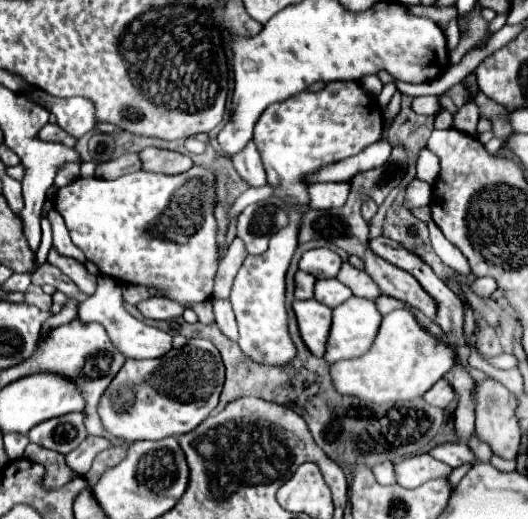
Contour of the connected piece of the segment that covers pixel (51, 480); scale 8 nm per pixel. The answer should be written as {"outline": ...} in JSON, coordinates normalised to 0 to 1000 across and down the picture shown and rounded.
{"outline":[[[55,855],[47,863],[47,882],[81,894],[81,902],[85,902],[81,933],[85,933],[85,940],[116,940],[131,925],[138,925],[138,917],[150,917],[142,906],[134,906],[127,898],[123,875],[100,871],[100,867],[85,867],[74,855]]]}

